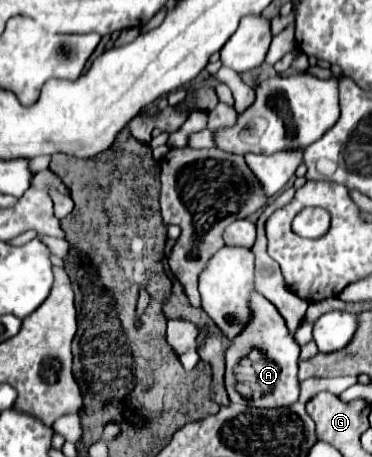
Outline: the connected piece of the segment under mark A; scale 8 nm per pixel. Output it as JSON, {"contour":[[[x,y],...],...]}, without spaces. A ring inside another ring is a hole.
{"contour":[[[262,294],[250,296],[250,320],[246,328],[230,342],[224,352],[226,372],[224,384],[230,402],[254,404],[258,408],[280,408],[298,400],[298,354],[300,346],[286,328],[284,318],[276,306]]]}

